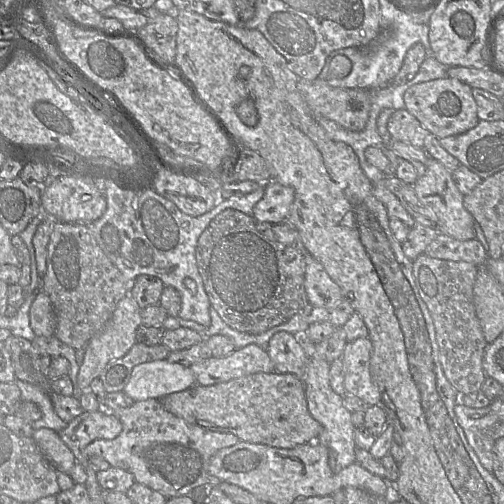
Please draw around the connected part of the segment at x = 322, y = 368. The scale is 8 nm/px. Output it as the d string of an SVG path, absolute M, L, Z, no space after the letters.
M309 358L303 382L307 407L312 417L322 426L317 440L327 447L329 466L334 473L338 473L356 462L355 427L351 421L351 413L344 406L343 396L332 390L329 378L330 363L323 359Z

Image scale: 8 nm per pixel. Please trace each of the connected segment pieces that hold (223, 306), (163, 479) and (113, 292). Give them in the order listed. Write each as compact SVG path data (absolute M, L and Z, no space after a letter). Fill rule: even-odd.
M227 208L202 232L195 256L208 299L222 320L237 331L259 334L285 323L309 303L304 286L307 253L288 220L262 223Z
M159 399L134 402L122 410L111 410L122 423L122 431L114 439L96 439L84 448L84 458L100 456L110 466L133 474L143 484L167 499L189 495L194 489L207 487L215 481L208 472L212 456L241 440L235 434L217 432L190 424L168 412Z
M56 221L48 243L46 264L43 291L48 294L56 316L54 336L65 345L80 349L102 330L118 302L127 294L122 274L99 247L88 223Z

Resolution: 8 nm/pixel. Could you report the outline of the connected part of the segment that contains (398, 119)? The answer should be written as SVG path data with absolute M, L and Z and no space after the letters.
M407 109L394 110L387 123L388 132L393 140L423 148L429 132L413 117Z

